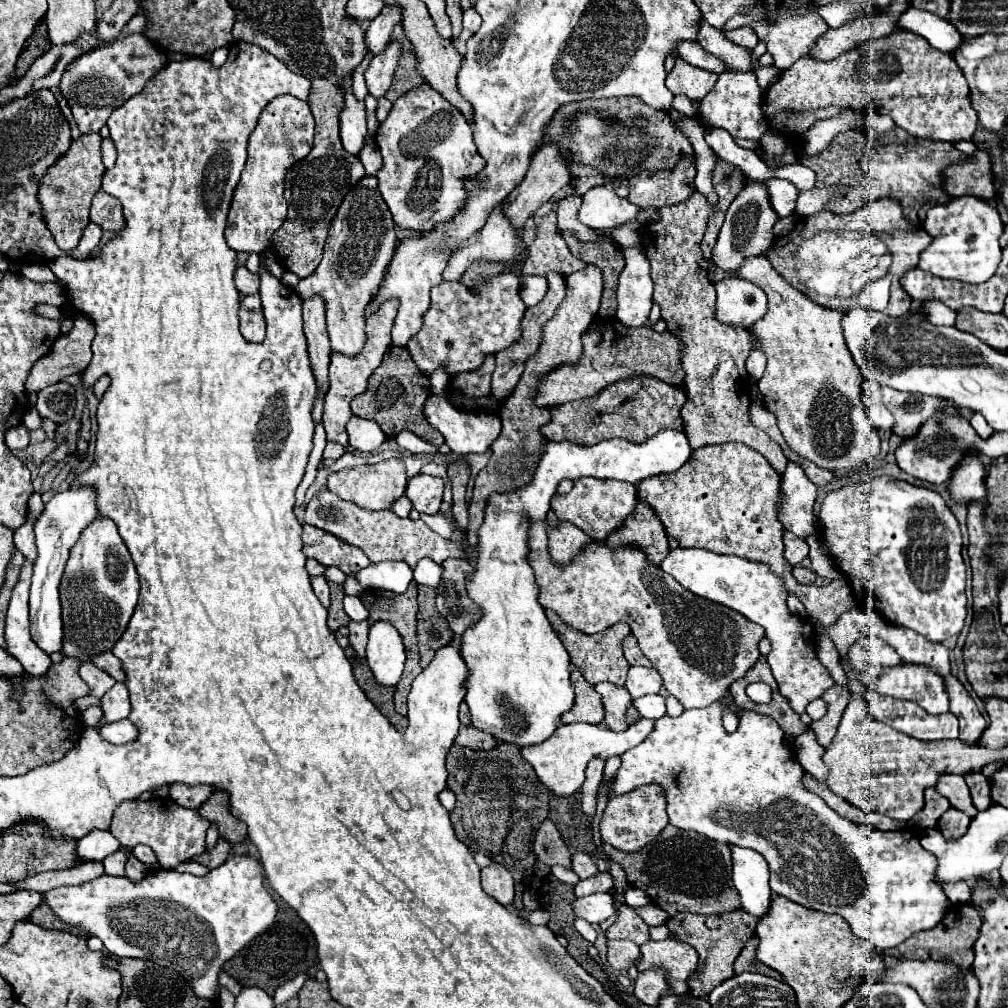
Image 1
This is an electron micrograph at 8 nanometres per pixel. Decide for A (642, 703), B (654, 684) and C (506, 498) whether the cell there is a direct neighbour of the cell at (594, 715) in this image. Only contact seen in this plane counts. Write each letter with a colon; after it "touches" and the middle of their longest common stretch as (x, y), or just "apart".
A: apart
B: apart
C: touches (574, 695)

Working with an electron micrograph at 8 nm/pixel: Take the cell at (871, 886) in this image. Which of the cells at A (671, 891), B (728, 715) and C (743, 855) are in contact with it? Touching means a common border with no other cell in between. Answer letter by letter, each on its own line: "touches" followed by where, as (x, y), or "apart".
A: touches (699, 833)
B: touches (722, 723)
C: touches (763, 857)

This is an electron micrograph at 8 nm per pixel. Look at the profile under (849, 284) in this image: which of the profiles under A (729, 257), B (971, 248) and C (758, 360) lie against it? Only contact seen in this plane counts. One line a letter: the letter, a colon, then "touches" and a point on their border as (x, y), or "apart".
A: touches (769, 246)
B: touches (927, 246)
C: apart

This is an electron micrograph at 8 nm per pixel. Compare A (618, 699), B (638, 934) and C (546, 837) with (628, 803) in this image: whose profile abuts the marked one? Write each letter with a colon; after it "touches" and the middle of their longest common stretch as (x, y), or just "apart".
A: apart
B: apart
C: apart

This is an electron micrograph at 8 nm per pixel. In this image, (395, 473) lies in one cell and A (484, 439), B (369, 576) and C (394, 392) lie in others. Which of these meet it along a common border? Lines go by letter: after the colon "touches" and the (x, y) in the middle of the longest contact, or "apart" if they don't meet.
A: apart
B: apart
C: apart

